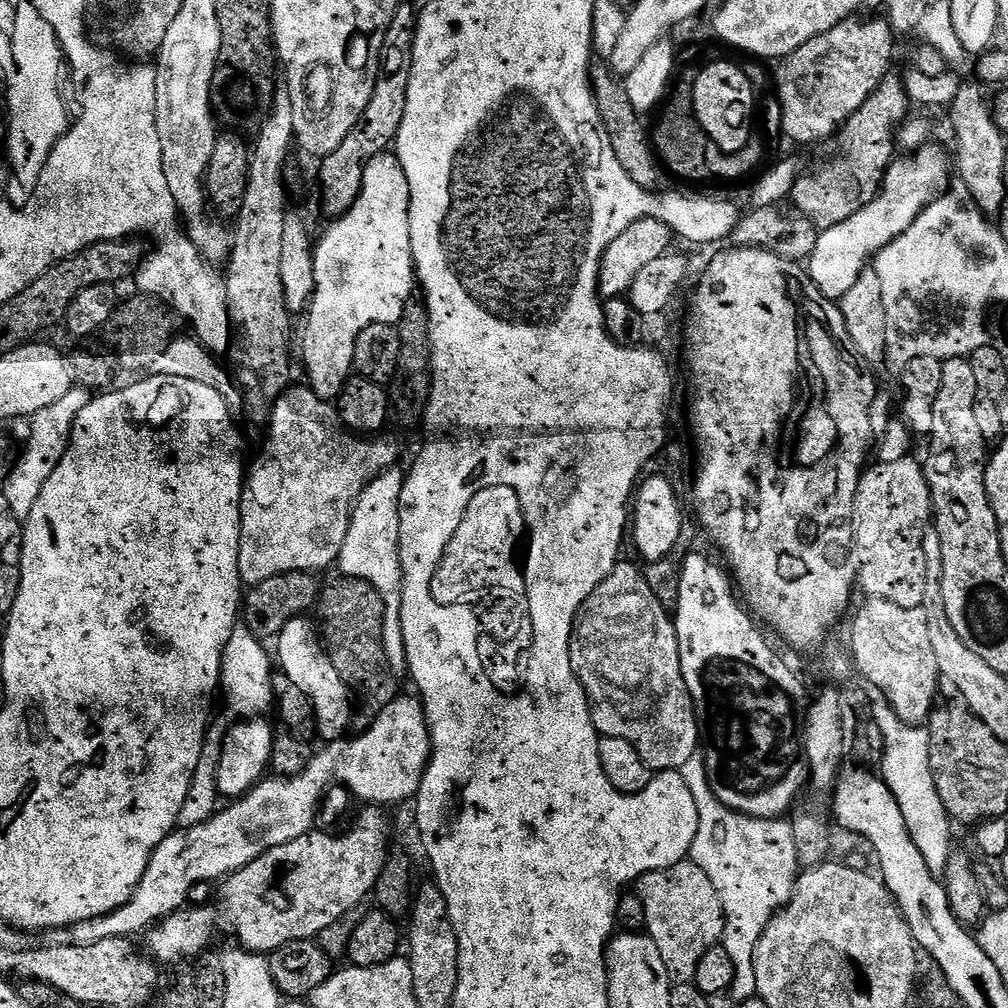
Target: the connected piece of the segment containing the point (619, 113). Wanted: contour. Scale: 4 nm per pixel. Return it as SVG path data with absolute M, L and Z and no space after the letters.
M604 58L593 59L588 68L588 77L592 83L594 102L598 106L598 114L602 118L602 126L610 138L610 146L614 146L614 158L618 158L622 170L630 178L630 182L638 182L638 186L652 190L660 180L661 165L658 163L655 148L652 147L652 138L649 125L644 125L641 113L630 106L630 98L626 94L623 83L612 71L609 61Z

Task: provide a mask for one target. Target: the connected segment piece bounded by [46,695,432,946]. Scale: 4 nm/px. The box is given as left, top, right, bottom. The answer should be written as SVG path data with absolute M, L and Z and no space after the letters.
M415 695L400 696L392 700L380 712L380 717L369 726L368 732L356 736L353 740L341 738L325 743L324 749L317 751L311 762L299 776L287 778L265 778L248 793L241 796L228 809L217 811L204 824L193 828L181 827L159 844L146 866L146 874L136 887L136 892L121 908L105 916L87 920L81 924L73 924L71 928L57 928L46 936L48 944L54 946L94 946L94 942L102 942L106 938L136 938L136 935L147 933L153 926L159 925L164 917L179 912L189 903L192 888L195 884L204 884L208 880L223 881L239 868L245 868L264 852L274 846L286 846L294 842L294 838L302 838L313 831L316 813L320 811L320 802L325 792L332 785L340 785L348 789L357 801L365 800L368 806L385 806L384 804L400 804L403 800L411 801L416 791L422 786L422 778L432 759L432 735L428 732L428 720L424 716L424 705Z

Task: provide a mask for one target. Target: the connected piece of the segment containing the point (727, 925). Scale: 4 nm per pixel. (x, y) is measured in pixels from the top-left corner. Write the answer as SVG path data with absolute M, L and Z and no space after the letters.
M698 750L692 755L690 762L686 762L682 771L686 778L686 786L690 786L690 794L694 794L694 802L698 802L698 834L694 838L690 859L699 868L706 870L706 878L710 878L710 882L714 882L714 890L718 890L718 898L722 902L724 911L722 946L726 954L730 954L730 962L734 962L734 982L730 989L730 996L733 996L733 1001L739 1004L756 995L754 974L756 947L762 938L765 926L787 904L792 891L796 889L796 878L802 865L796 853L792 825L787 819L763 820L757 816L743 816L740 812L730 810L722 802L718 802L708 781L708 767L704 764L703 751Z

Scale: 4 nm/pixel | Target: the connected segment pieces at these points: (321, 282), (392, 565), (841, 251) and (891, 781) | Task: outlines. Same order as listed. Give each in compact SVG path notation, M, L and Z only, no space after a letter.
M385 150L380 155L375 156L366 166L366 174L362 178L362 190L356 195L356 201L348 213L339 218L333 219L332 224L324 232L324 237L317 244L314 244L312 252L312 273L314 274L314 290L310 297L310 303L306 308L306 317L308 321L304 324L304 368L308 371L307 383L312 391L322 399L329 402L335 401L345 384L350 379L350 373L353 371L352 363L354 362L354 346L358 342L358 334L366 330L366 326L371 324L390 324L395 325L402 318L402 310L407 300L413 299L412 284L414 288L414 265L412 263L412 247L410 246L410 222L408 221L408 202L409 190L406 182L406 174L400 165L400 159L391 151Z
M400 466L387 468L375 480L368 484L364 492L356 499L352 510L352 519L344 532L344 541L340 551L338 568L344 576L353 576L370 582L384 603L384 621L382 622L382 642L384 658L389 669L403 673L408 666L406 642L402 638L402 566L400 565L400 495L406 479L405 469Z
M932 147L919 149L916 160L897 159L888 167L879 194L868 205L858 210L854 218L846 218L846 222L819 233L817 246L806 261L806 271L826 298L839 302L850 286L858 282L876 253L910 230L918 214L922 214L922 210L949 187L949 153L947 156L942 149Z
M861 679L859 683L885 748L882 770L880 769L881 779L887 782L890 794L894 794L902 810L902 818L906 818L906 830L910 830L914 846L918 846L922 858L926 858L926 866L930 866L932 872L943 874L950 854L954 851L952 844L954 824L946 806L942 806L942 798L938 798L938 786L934 784L933 771L930 767L932 731L925 725L909 724L908 721L901 719L884 692L878 690L878 686L874 683L865 679Z

